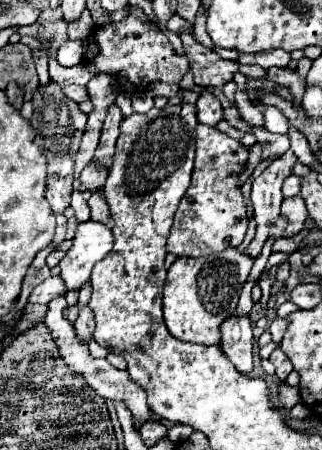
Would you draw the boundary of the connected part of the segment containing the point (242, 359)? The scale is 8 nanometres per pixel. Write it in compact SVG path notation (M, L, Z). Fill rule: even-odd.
M229 316L221 324L221 350L241 374L253 368L253 332L249 316Z

